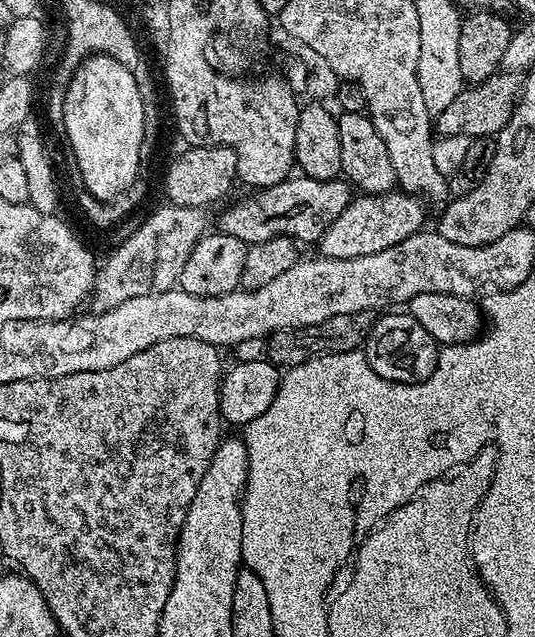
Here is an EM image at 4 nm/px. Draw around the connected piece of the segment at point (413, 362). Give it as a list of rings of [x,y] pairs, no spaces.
[[[385,313],[374,322],[363,348],[367,361],[379,377],[392,383],[422,383],[431,373],[435,373],[439,344],[415,317],[408,313]]]

